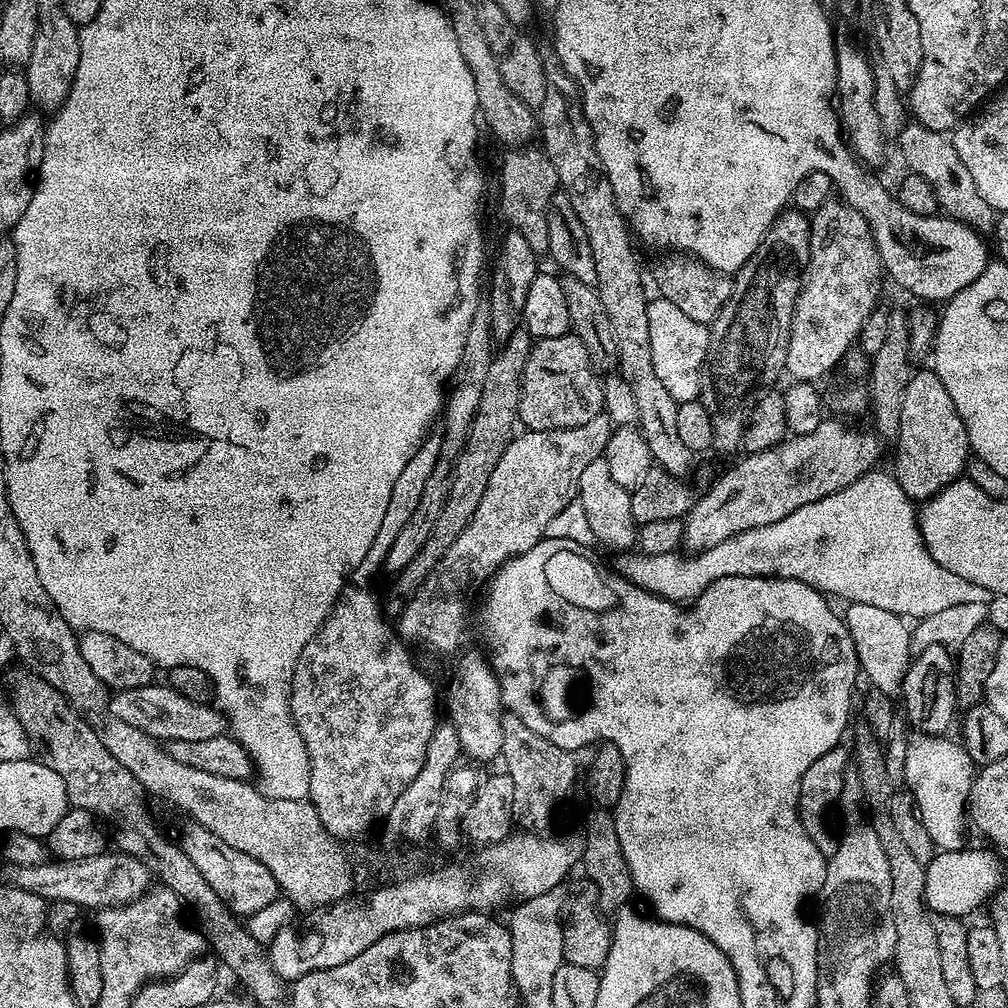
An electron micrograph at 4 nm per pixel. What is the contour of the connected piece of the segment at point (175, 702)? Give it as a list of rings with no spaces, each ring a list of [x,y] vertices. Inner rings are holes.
[[[153,682],[138,690],[113,691],[111,697],[114,714],[118,714],[122,722],[138,726],[138,730],[161,742],[203,742],[206,738],[218,738],[226,732],[226,717],[219,707],[190,702],[190,698],[182,698],[182,694],[178,694],[164,682]]]

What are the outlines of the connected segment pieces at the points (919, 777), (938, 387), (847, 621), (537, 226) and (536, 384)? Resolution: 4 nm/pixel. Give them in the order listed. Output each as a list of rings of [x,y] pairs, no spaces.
[[[916,734],[908,741],[908,749],[905,756],[904,784],[907,791],[916,799],[916,811],[922,826],[926,826],[926,834],[935,842],[937,849],[942,852],[956,852],[965,847],[964,820],[966,824],[966,809],[968,807],[968,795],[972,793],[972,781],[974,779],[974,765],[970,754],[964,749],[963,743],[955,739],[944,740],[943,735],[925,736]]]
[[[917,371],[906,386],[906,398],[902,398],[900,432],[894,441],[894,475],[900,489],[913,502],[929,500],[961,479],[970,459],[968,431],[954,406],[954,398],[950,398],[935,371],[927,371]]]
[[[866,602],[849,603],[847,607],[842,612],[842,619],[852,639],[859,671],[868,675],[871,687],[884,691],[891,698],[895,697],[901,691],[908,665],[914,659],[912,632],[909,625],[904,625],[907,624],[905,617],[882,610],[882,606],[866,606]]]
[[[525,146],[505,153],[500,164],[500,212],[508,219],[507,227],[522,234],[536,253],[547,253],[550,233],[546,226],[546,214],[550,198],[554,198],[558,191],[558,174],[548,155],[539,147]]]
[[[575,334],[535,341],[521,378],[519,423],[529,432],[562,430],[582,426],[601,415],[604,385],[592,368],[582,339]]]

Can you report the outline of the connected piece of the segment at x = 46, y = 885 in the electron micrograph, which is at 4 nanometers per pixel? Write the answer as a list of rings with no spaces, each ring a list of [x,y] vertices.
[[[108,850],[102,855],[82,860],[47,860],[39,865],[7,865],[7,883],[42,897],[46,902],[54,900],[74,902],[83,909],[99,910],[121,907],[145,895],[152,883],[152,875],[142,861],[118,850]]]

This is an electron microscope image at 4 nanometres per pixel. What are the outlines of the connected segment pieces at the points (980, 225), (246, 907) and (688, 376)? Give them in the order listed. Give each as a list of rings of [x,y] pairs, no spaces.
[[[918,123],[906,124],[898,132],[900,156],[908,167],[905,169],[909,173],[926,178],[926,182],[934,186],[934,194],[938,194],[940,212],[943,215],[961,220],[977,230],[991,229],[998,213],[990,206],[990,202],[986,202],[986,198],[982,198],[982,194],[978,194],[978,186],[974,186],[974,178],[970,178],[970,170],[966,170],[962,158],[958,158],[958,150],[951,139],[945,133],[935,132]]]
[[[188,822],[184,833],[178,837],[180,849],[198,866],[202,878],[216,893],[222,903],[232,912],[241,918],[252,916],[258,910],[270,906],[278,898],[278,889],[274,874],[262,866],[250,854],[242,854],[242,850],[234,850],[234,846],[226,846],[218,834],[206,830],[202,825],[195,822]]]
[[[663,298],[649,299],[648,321],[650,322],[650,354],[654,358],[654,374],[658,374],[662,386],[670,390],[670,394],[677,402],[697,399],[701,395],[700,372],[702,376],[708,358],[709,325],[688,318],[672,301]]]

